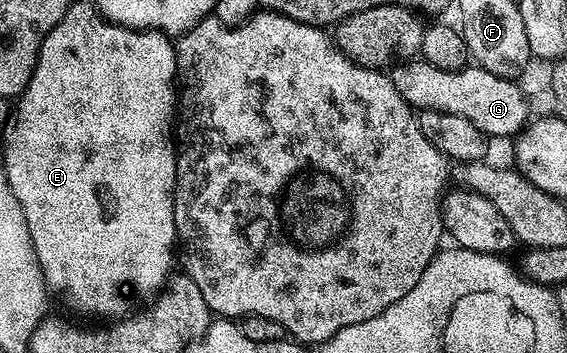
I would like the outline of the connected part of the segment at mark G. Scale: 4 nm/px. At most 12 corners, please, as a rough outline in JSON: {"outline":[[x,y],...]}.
{"outline":[[478,64],[447,72],[394,65],[399,96],[418,111],[467,116],[497,138],[526,123],[517,82]]}

